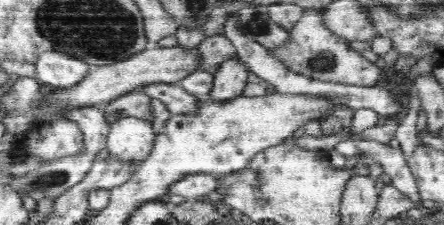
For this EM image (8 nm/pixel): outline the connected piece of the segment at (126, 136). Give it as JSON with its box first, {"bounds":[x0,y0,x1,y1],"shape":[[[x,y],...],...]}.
{"bounds":[106,117,155,166],"shape":[[[130,117],[110,125],[106,147],[110,156],[118,157],[122,164],[140,166],[148,158],[155,140],[151,121]]]}

